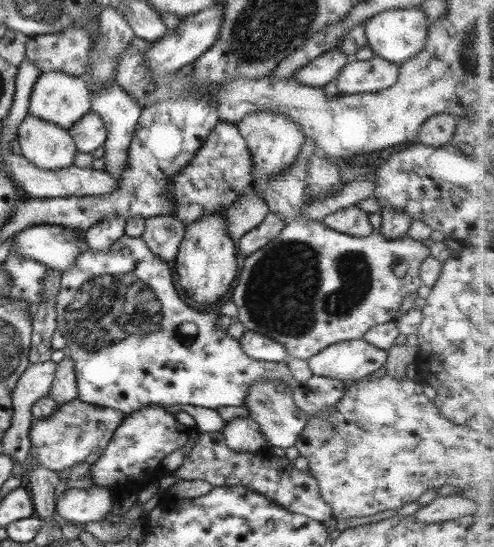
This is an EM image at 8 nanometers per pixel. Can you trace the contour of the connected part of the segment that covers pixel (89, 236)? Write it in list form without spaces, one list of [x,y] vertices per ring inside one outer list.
[[[108,215],[84,232],[84,248],[89,251],[107,251],[123,235],[124,221],[118,215]]]

